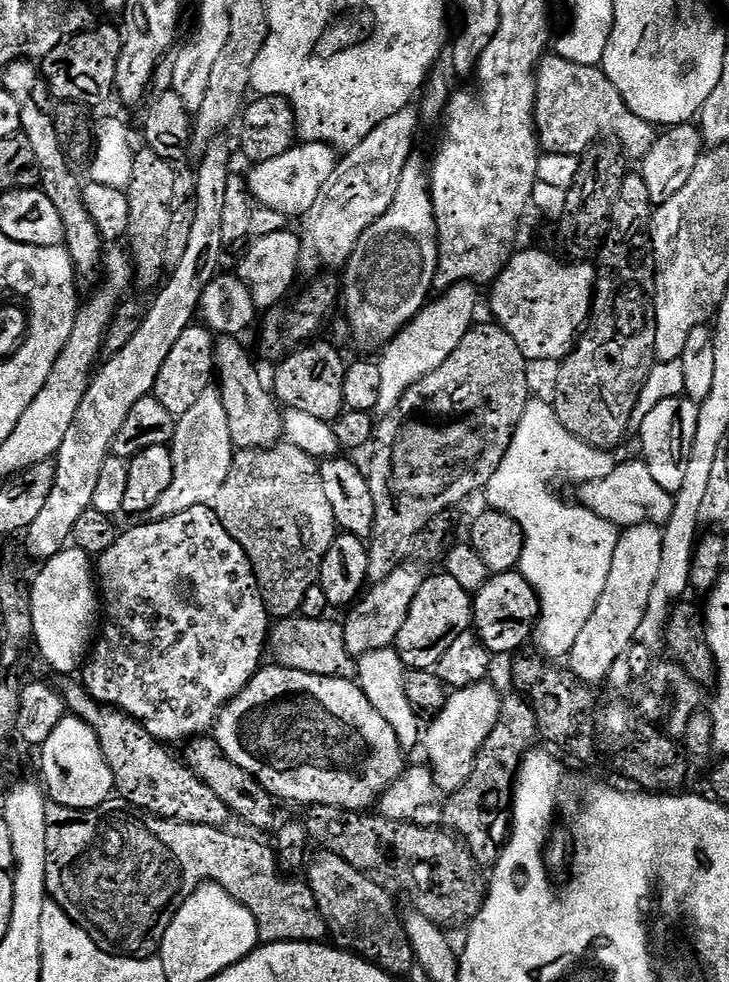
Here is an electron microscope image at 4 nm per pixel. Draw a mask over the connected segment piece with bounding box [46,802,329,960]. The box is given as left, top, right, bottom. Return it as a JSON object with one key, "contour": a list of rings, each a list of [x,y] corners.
{"contour":[[[109,802],[100,804],[97,808],[63,808],[61,804],[51,803],[46,810],[46,846],[48,847],[48,861],[46,862],[46,886],[48,887],[48,898],[51,903],[57,904],[64,913],[70,917],[104,952],[113,952],[115,956],[133,956],[135,960],[144,960],[147,956],[157,955],[160,951],[160,943],[170,926],[174,922],[174,914],[198,890],[201,884],[211,882],[221,884],[250,914],[254,914],[256,925],[260,931],[260,939],[264,944],[281,944],[282,942],[302,942],[314,944],[323,941],[329,935],[328,923],[322,918],[318,910],[318,902],[314,894],[309,890],[307,883],[300,878],[286,878],[280,871],[277,853],[271,847],[259,844],[256,840],[247,840],[244,836],[235,836],[232,832],[224,832],[223,827],[202,826],[201,824],[183,824],[177,820],[161,820],[159,816],[149,816],[123,802]]]}

